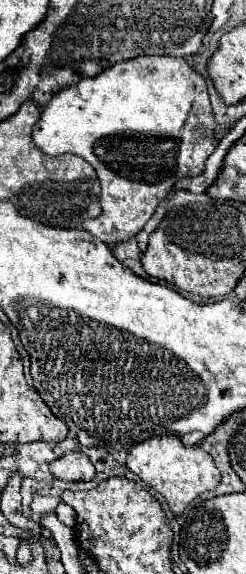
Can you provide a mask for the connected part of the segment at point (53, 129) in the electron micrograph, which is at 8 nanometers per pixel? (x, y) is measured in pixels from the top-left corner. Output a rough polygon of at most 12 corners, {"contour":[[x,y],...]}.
{"contour":[[142,55],[58,91],[32,141],[96,169],[106,245],[218,143],[204,77]]}

